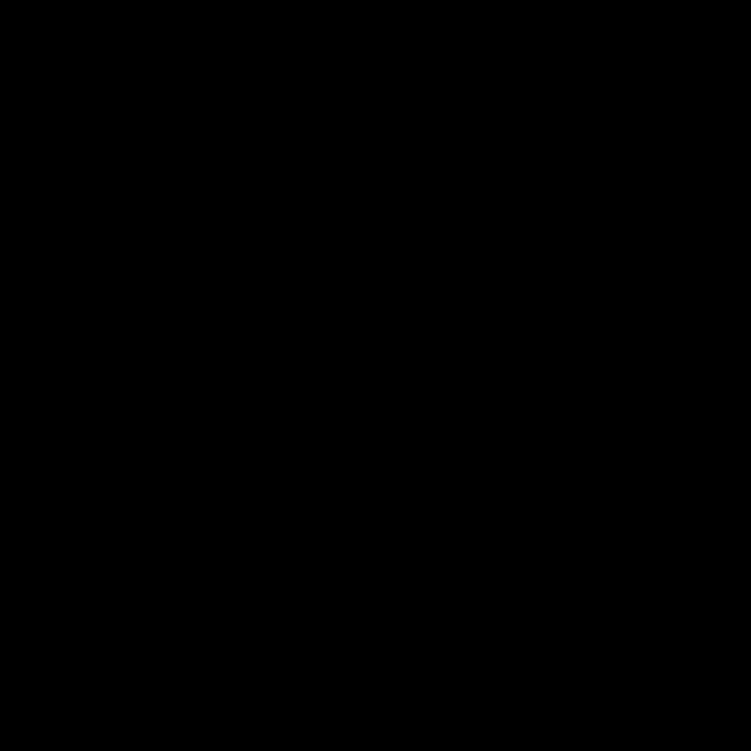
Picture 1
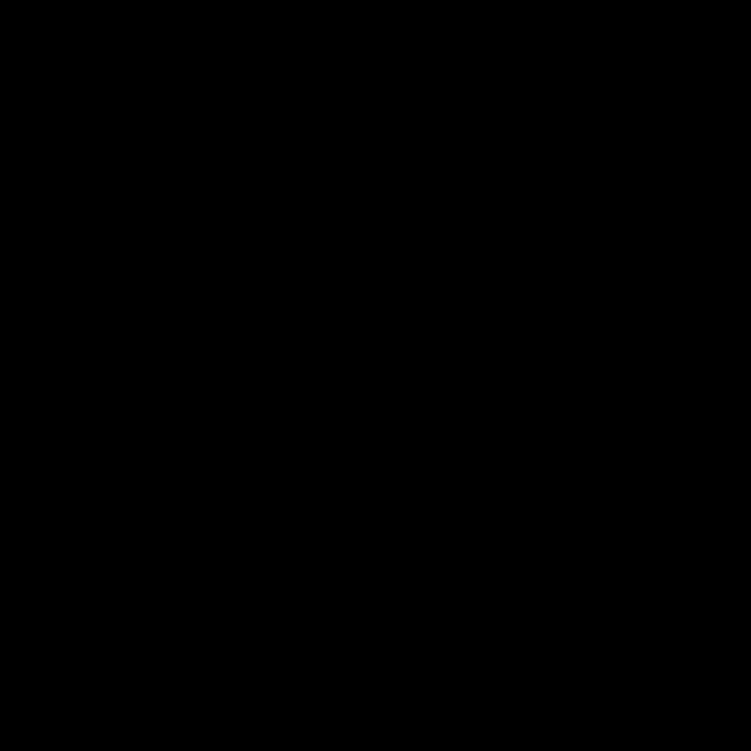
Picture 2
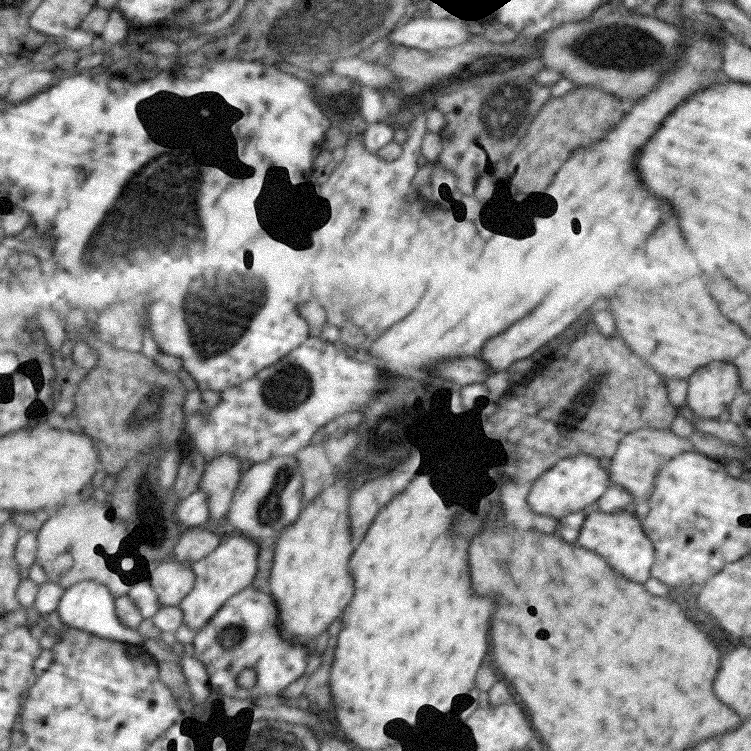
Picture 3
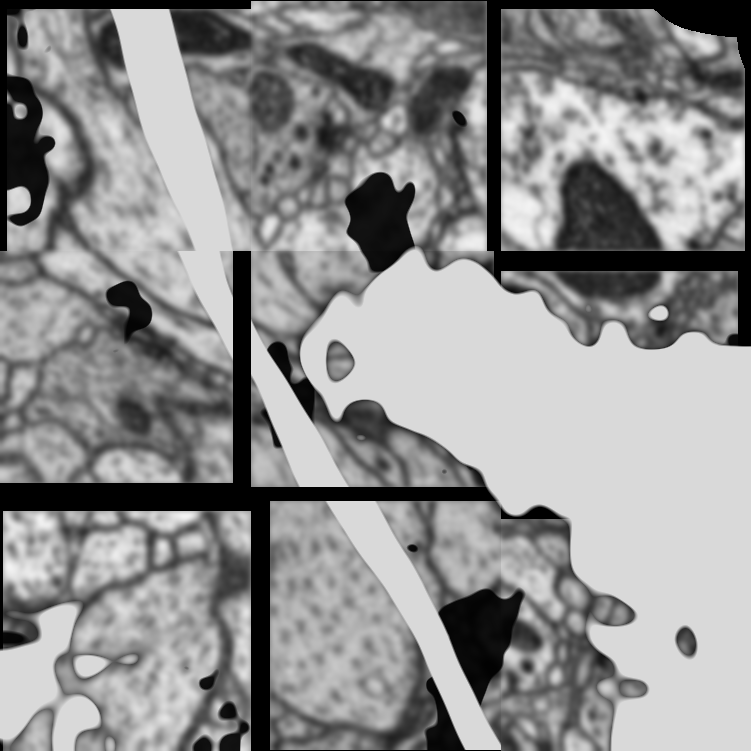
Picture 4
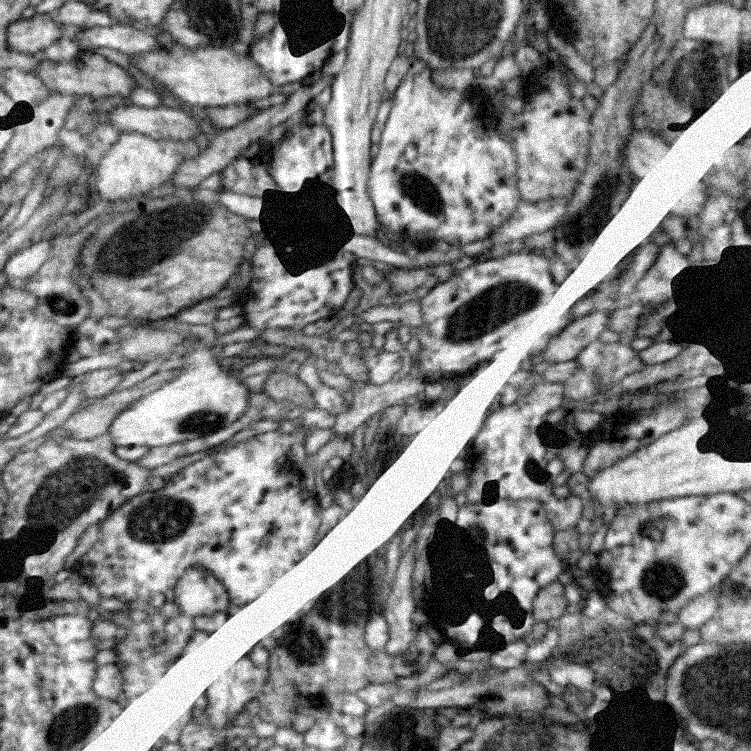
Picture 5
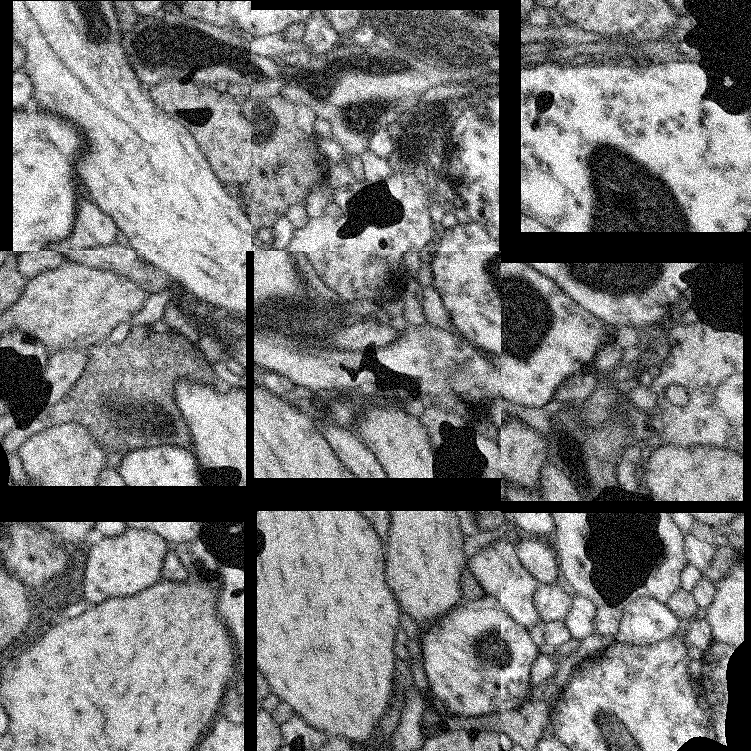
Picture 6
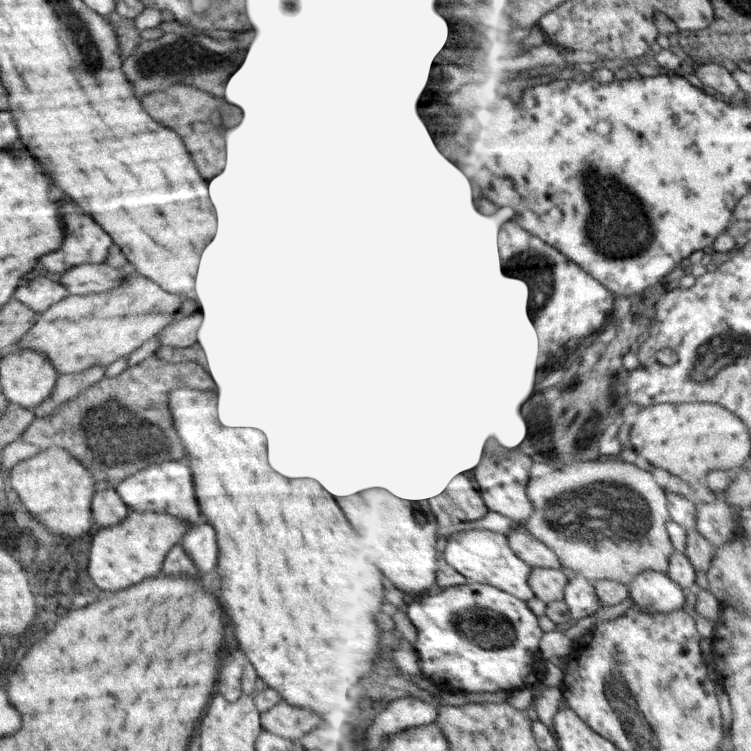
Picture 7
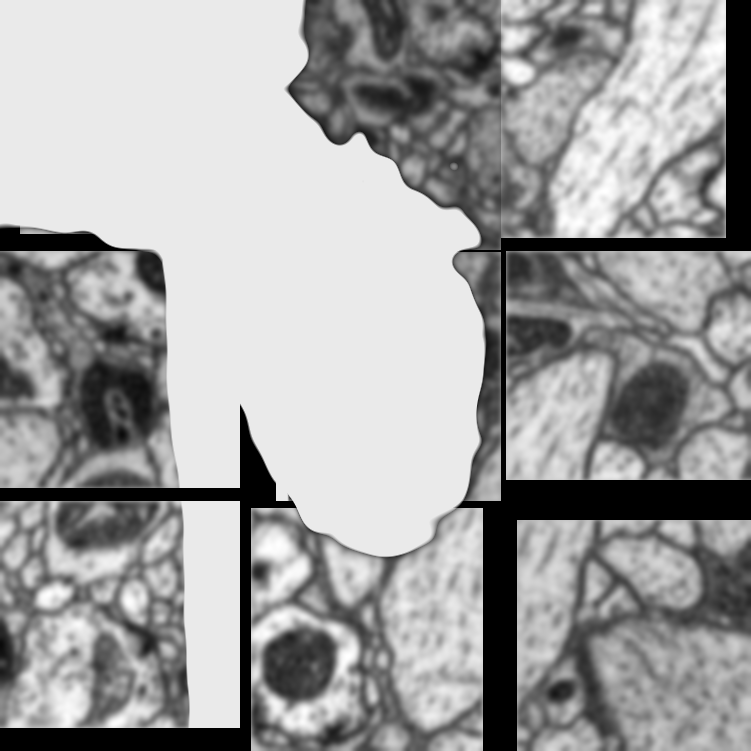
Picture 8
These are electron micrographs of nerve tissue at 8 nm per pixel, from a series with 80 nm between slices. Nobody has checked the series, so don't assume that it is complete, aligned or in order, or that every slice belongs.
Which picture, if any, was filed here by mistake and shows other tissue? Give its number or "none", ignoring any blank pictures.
5

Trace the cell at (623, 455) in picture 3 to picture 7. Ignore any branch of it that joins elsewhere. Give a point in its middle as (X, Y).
(52, 486)

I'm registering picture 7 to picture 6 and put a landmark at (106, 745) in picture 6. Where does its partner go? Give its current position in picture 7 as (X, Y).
(118, 734)

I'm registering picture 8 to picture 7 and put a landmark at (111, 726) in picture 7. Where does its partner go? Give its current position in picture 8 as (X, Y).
(710, 737)

